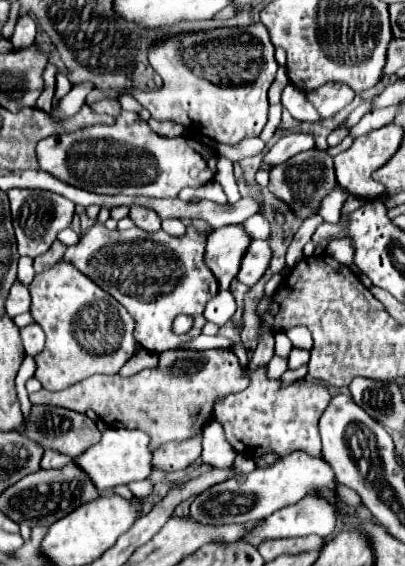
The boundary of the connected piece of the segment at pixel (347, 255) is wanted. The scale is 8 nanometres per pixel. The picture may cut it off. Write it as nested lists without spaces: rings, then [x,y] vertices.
[[[345,238],[345,247],[337,247],[337,243],[333,241],[331,245],[329,245],[329,249],[327,249],[327,253],[329,255],[333,255],[337,261],[341,261],[343,265],[355,265],[355,249],[353,247],[353,242],[350,238]]]

